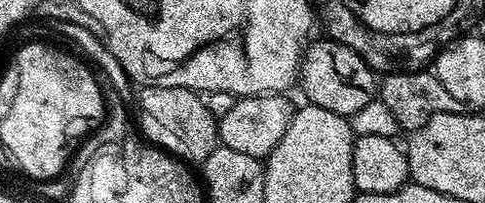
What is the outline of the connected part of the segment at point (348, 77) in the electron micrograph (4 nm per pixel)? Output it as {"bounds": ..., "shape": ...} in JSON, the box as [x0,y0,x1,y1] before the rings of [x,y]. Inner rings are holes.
{"bounds":[299,37,379,117],"shape":[[[328,37],[314,38],[306,46],[299,72],[299,88],[308,102],[319,109],[331,109],[346,117],[364,112],[379,91],[379,79],[371,68],[347,45],[339,45]]]}

